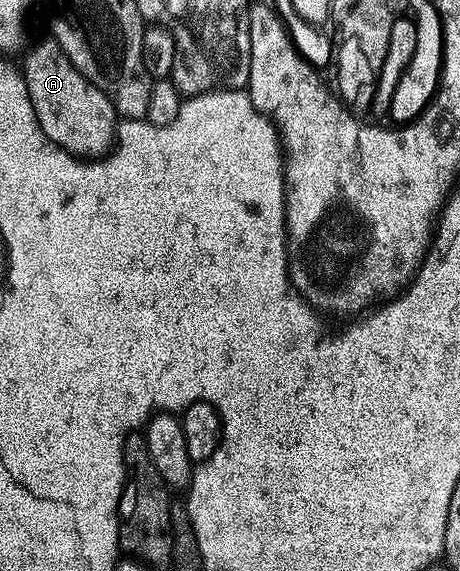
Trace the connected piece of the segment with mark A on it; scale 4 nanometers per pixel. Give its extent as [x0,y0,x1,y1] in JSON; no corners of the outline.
[22,40,118,160]

